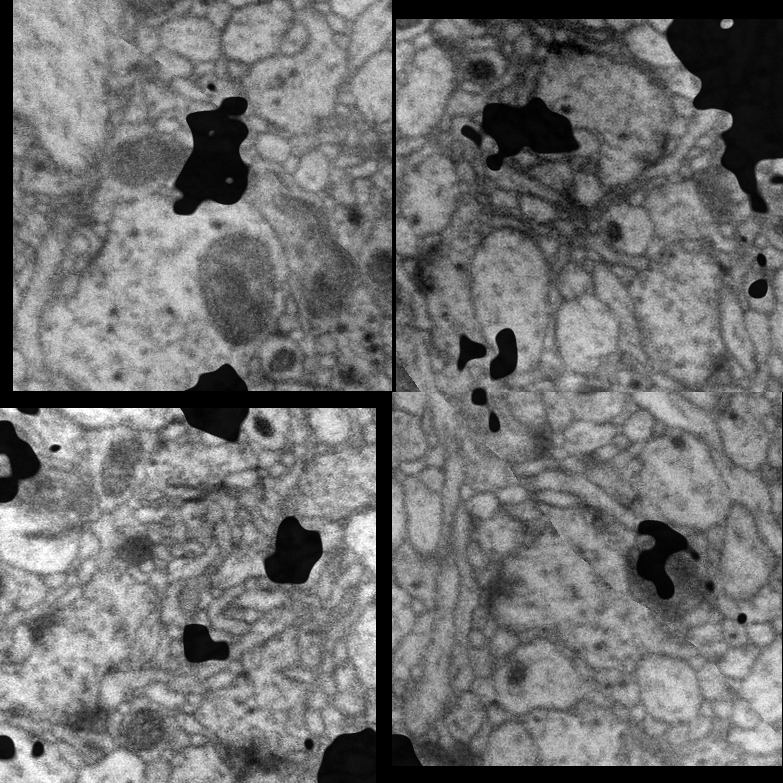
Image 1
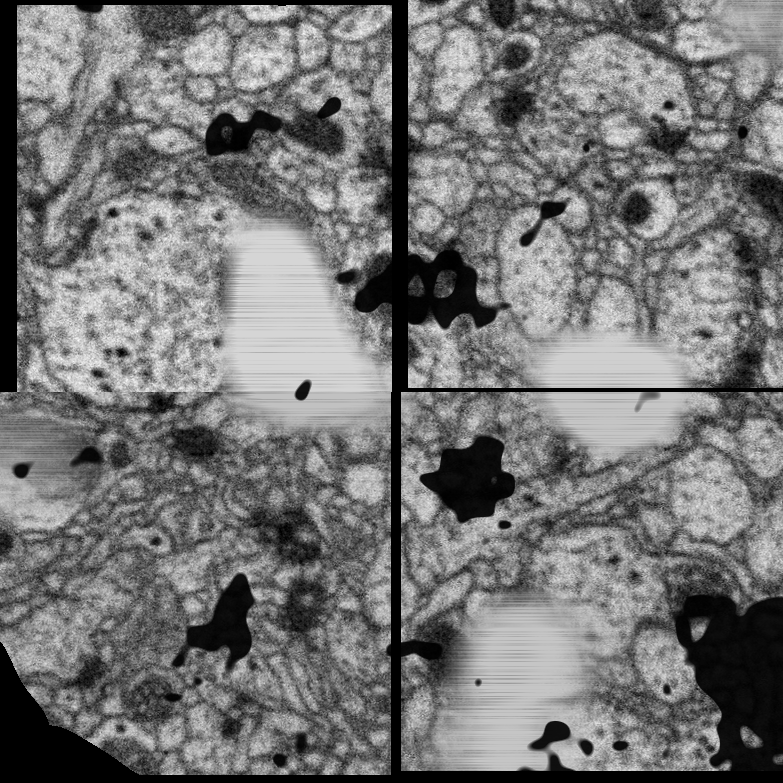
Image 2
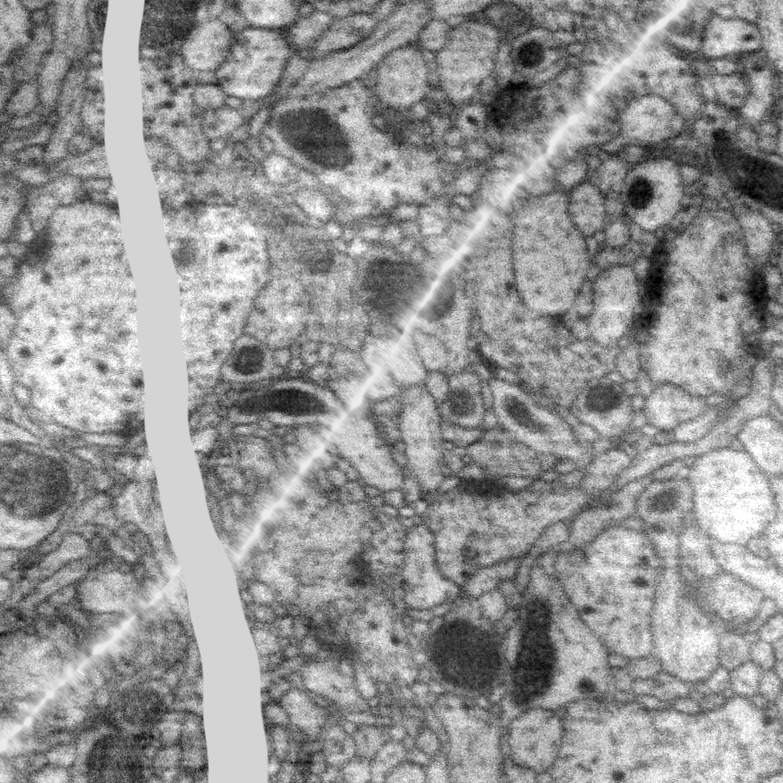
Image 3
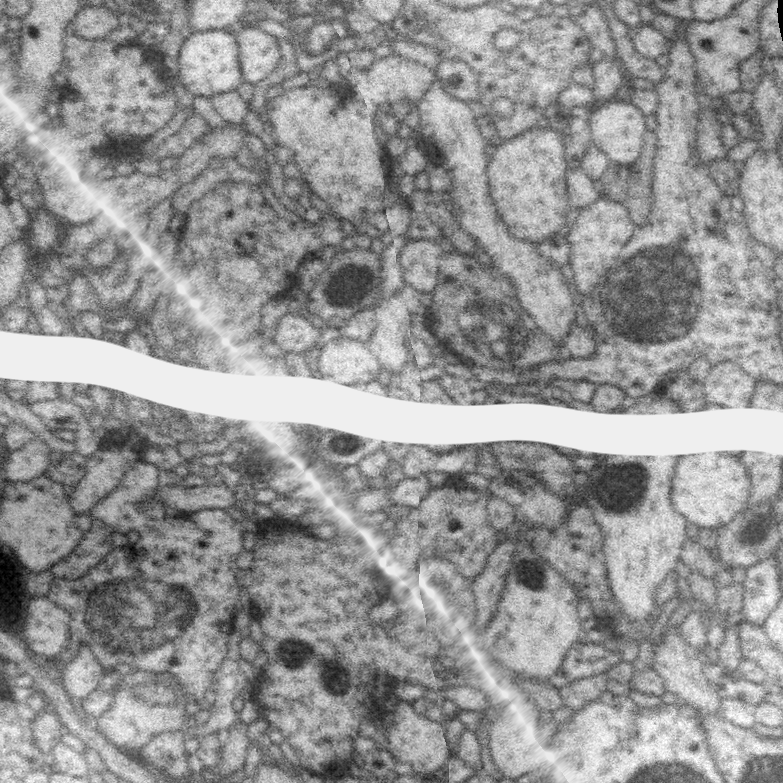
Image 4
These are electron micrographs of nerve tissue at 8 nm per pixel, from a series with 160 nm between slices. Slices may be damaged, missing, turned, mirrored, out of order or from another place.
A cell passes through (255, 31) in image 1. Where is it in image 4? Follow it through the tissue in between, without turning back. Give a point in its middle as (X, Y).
(210, 65)

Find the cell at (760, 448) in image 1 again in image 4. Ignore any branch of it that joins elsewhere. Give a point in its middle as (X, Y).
(727, 385)

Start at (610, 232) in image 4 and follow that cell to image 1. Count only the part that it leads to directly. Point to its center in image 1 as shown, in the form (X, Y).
(586, 333)

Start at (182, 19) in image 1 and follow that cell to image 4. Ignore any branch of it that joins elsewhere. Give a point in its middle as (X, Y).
(217, 7)

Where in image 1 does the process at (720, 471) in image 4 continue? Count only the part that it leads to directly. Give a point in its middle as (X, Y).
(679, 476)

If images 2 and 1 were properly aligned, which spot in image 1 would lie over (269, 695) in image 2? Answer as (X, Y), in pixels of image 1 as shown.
(265, 732)

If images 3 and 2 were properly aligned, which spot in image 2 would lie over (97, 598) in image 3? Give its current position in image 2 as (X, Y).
(116, 580)

